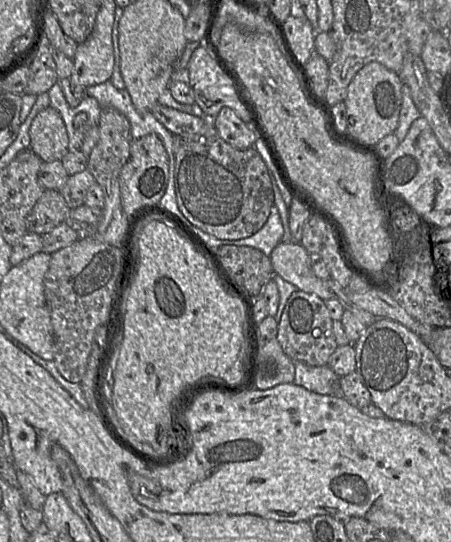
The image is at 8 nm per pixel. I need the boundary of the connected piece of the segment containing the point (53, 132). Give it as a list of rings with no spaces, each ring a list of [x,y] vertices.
[[[52,106],[40,111],[30,129],[30,149],[43,161],[62,160],[68,153],[68,134],[60,113]]]

